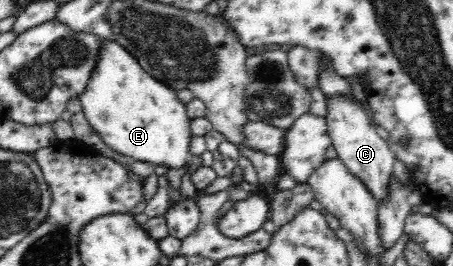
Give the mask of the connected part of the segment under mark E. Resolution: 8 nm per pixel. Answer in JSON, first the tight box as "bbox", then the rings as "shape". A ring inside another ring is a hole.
{"bbox":[78,39,193,170],"shape":[[[101,39],[97,66],[91,72],[87,88],[78,98],[82,104],[82,112],[93,130],[115,153],[139,162],[151,163],[155,167],[165,165],[171,170],[187,167],[191,162],[192,155],[189,151],[189,142],[193,138],[193,133],[191,133],[191,127],[189,127],[190,118],[186,113],[186,104],[177,99],[176,91],[169,88],[169,85],[155,80],[149,73],[145,72],[137,59],[115,40]]]}

